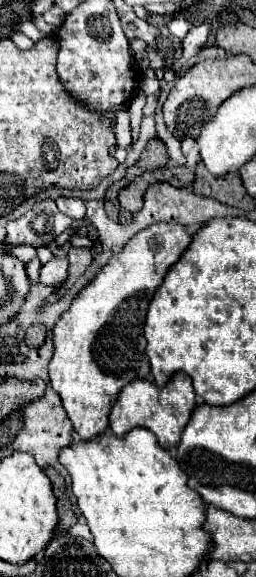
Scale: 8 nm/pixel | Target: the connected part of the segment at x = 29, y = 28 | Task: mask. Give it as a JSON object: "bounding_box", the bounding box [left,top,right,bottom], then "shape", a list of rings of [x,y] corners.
{"bounding_box":[17,20,43,42],"shape":[[[32,20],[22,21],[17,28],[19,31],[23,32],[25,36],[29,36],[33,42],[37,42],[37,40],[43,38],[43,34],[35,28],[35,24]]]}

